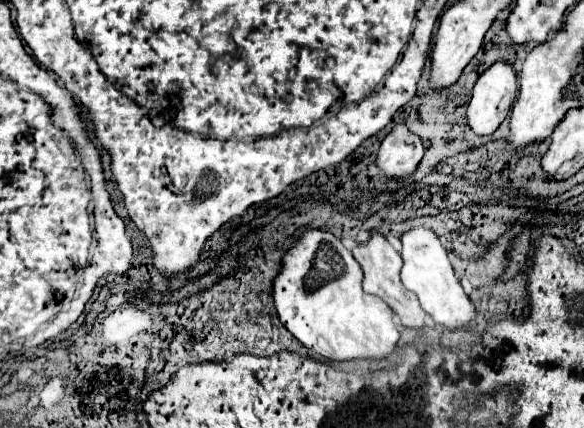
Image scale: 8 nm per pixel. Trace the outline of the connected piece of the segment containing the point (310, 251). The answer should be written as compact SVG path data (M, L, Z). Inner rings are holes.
M305 229L303 235L281 257L279 273L273 279L273 303L281 323L305 347L323 355L325 359L383 359L393 353L399 343L399 327L393 323L393 313L385 301L369 295L361 287L361 267L351 251L329 231Z

